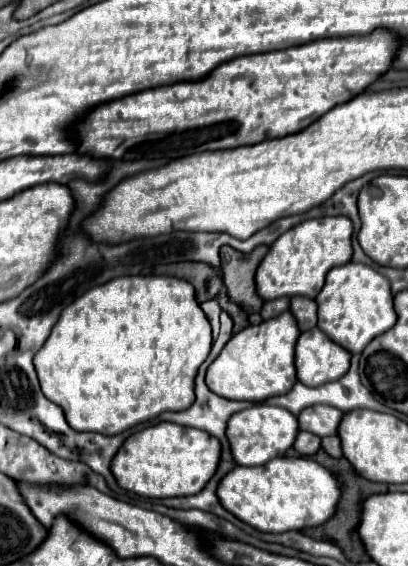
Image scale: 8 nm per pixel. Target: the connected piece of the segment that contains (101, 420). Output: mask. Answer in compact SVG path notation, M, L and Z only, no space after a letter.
M168 275L118 277L90 289L70 303L50 337L34 355L42 393L62 407L76 431L118 435L164 411L182 411L194 403L194 377L212 349L210 323L200 309L192 283Z

